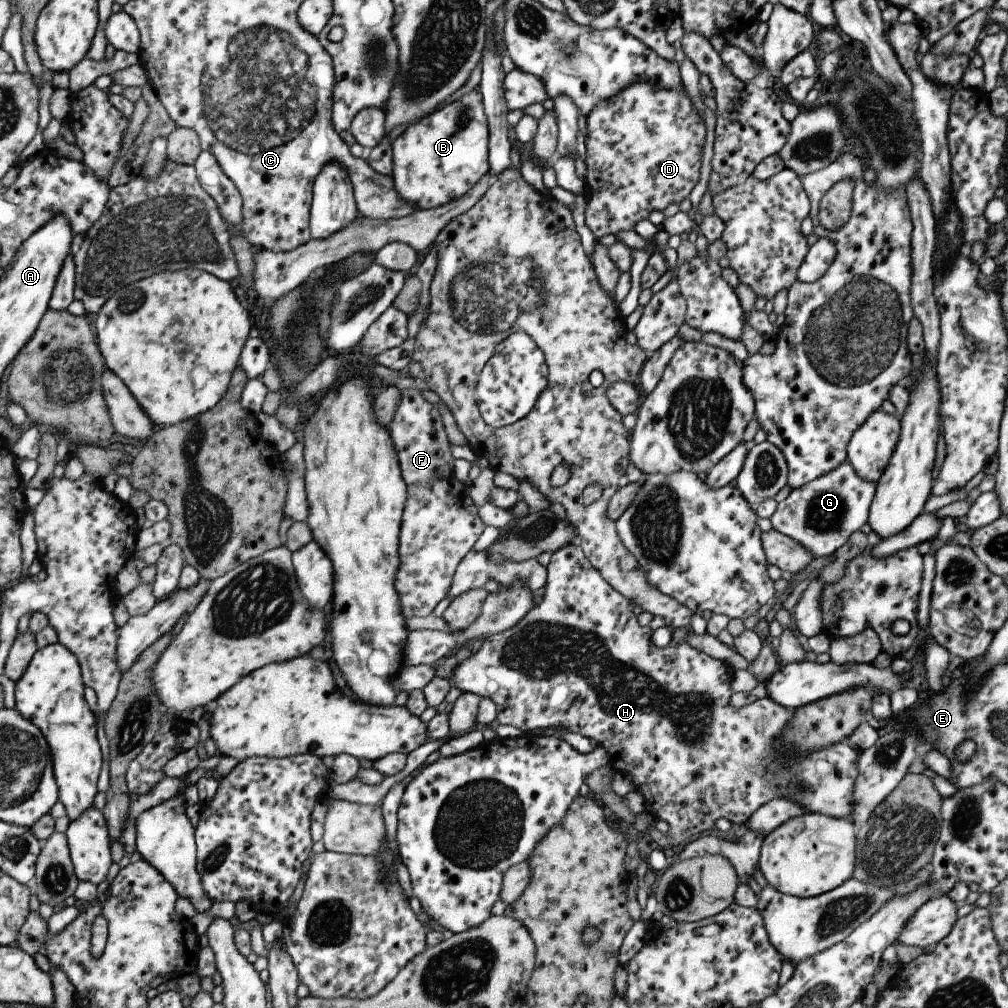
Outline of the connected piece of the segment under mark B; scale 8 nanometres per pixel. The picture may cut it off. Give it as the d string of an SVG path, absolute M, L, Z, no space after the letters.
M474 88L444 108L422 117L419 122L409 124L402 134L392 140L391 178L394 180L398 196L408 204L414 204L417 210L426 210L444 206L446 202L456 200L470 192L474 184L489 172L489 140L490 132L484 112L483 96L478 88Z

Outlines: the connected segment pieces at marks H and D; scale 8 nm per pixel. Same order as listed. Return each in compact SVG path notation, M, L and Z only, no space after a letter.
M570 544L552 553L550 564L547 566L547 581L544 586L544 598L540 604L537 604L518 624L514 624L512 628L498 632L490 638L486 638L480 650L472 654L469 658L462 661L455 668L454 673L445 679L454 684L456 688L462 692L470 692L477 694L479 697L486 697L496 703L498 710L498 720L495 725L508 724L514 726L522 732L529 732L535 728L556 728L562 726L566 730L578 732L581 736L595 742L595 744L606 749L607 755L611 759L616 772L630 774L634 780L636 791L640 792L645 798L645 804L649 814L656 816L656 819L664 820L668 824L668 833L670 843L668 847L678 850L681 849L690 840L704 834L711 834L716 826L716 821L720 818L726 818L734 826L735 830L741 831L747 820L764 804L768 804L774 798L786 798L792 800L794 804L800 804L806 812L814 814L823 814L830 818L848 819L850 812L854 812L854 782L858 776L859 754L853 750L848 744L838 742L822 748L822 750L814 750L814 752L802 752L796 756L790 756L788 748L782 748L782 760L776 756L774 748L778 748L778 744L774 744L774 740L778 740L778 736L782 736L782 732L790 732L790 718L794 716L794 712L780 704L776 704L772 698L761 698L752 704L743 706L742 708L734 708L730 704L732 696L732 688L730 688L730 680L732 680L734 669L725 661L721 661L700 650L693 649L687 642L682 644L670 641L670 643L661 648L652 642L652 634L654 631L650 626L640 626L637 616L634 615L633 604L619 592L616 592L602 578L597 568L590 564L590 561L582 548Z
M638 80L634 84L630 84L628 88L624 88L622 92L618 92L616 96L612 96L610 100L604 100L598 104L596 108L588 116L586 116L587 133L585 136L586 145L586 164L587 174L584 177L585 190L583 194L587 198L585 220L586 226L592 230L595 239L598 241L602 236L608 234L618 234L618 232L632 230L640 220L648 220L648 216L654 210L664 212L664 209L670 204L680 204L683 200L688 198L694 186L698 183L700 178L700 166L702 166L702 154L704 144L706 142L706 126L704 119L694 108L690 96L686 88L662 88L662 86L654 86L646 80Z

